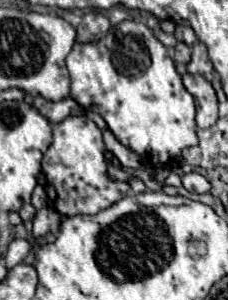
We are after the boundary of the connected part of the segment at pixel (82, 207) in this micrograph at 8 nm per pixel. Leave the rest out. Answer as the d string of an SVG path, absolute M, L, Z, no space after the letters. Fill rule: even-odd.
M69 116L63 122L53 126L53 142L43 156L43 172L47 178L47 198L49 206L55 208L61 216L75 214L97 214L107 206L119 202L129 194L131 186L127 182L111 180L107 172L105 144L101 130L93 120L85 116Z

